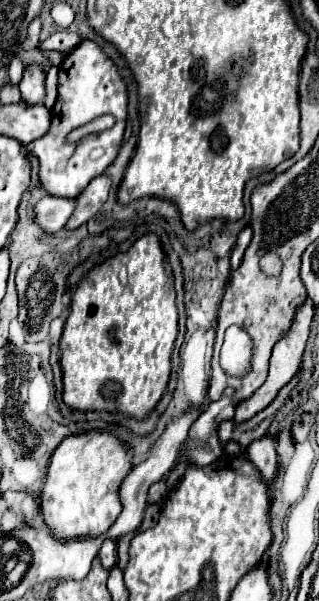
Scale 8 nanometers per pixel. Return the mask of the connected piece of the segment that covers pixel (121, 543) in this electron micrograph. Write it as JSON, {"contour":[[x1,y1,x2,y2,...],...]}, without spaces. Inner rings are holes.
{"contour":[[132,533,124,535,118,539,118,567,124,569,128,565,128,547,130,547,130,541,132,541]]}

